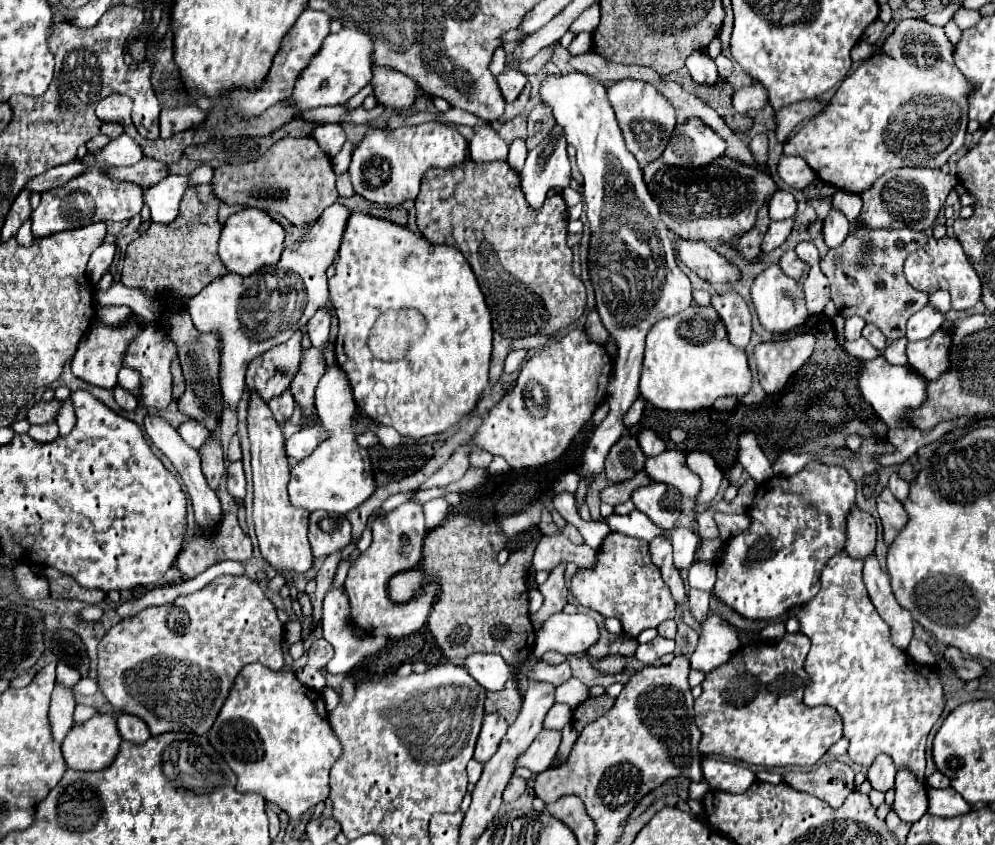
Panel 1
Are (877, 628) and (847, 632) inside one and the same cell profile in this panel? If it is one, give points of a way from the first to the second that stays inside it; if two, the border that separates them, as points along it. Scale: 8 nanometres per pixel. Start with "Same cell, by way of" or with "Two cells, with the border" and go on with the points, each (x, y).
Same cell, by way of (853, 641)

